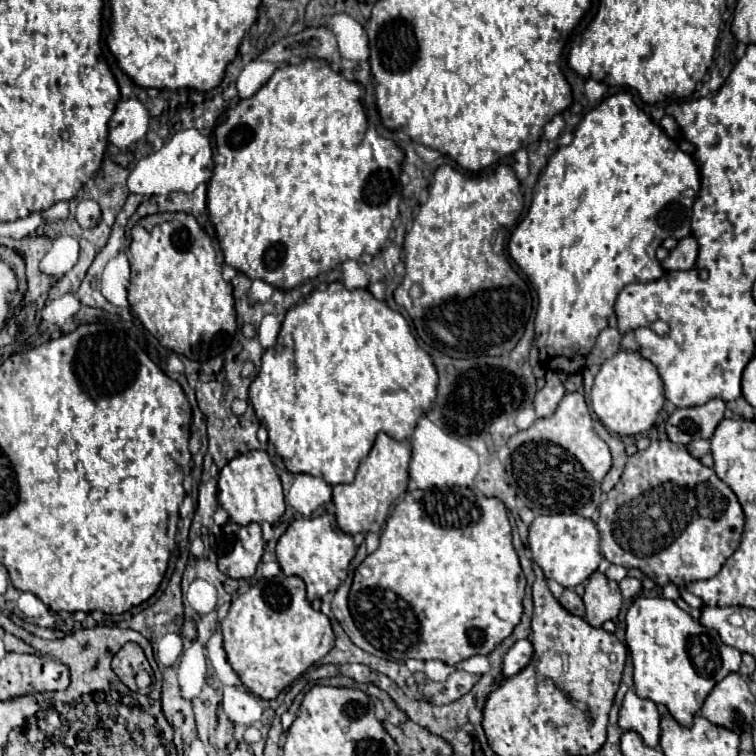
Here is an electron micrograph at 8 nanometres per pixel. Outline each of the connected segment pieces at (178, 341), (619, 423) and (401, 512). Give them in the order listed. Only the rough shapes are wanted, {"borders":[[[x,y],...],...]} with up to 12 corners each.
{"borders":[[[188,213],[130,233],[128,301],[194,361],[236,333],[234,289]],[[620,349],[594,379],[592,411],[638,435],[664,405],[658,369]],[[410,491],[348,607],[396,661],[454,667],[522,617],[500,499]]]}

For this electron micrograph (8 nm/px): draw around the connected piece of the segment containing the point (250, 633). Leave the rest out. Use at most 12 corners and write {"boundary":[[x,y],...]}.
{"boundary":[[300,577],[252,585],[220,621],[228,663],[276,699],[334,645]]}

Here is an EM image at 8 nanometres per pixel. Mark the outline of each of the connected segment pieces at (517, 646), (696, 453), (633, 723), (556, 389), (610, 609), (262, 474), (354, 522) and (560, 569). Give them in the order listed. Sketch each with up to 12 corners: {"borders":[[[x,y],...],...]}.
{"borders":[[[528,639],[516,641],[502,659],[502,675],[520,673],[532,659]],[[706,439],[688,443],[692,457],[700,459],[710,451]],[[628,689],[618,725],[638,731],[646,745],[660,739],[656,703]],[[554,371],[536,393],[538,417],[550,417],[566,389]],[[594,573],[584,593],[592,627],[614,619],[622,605],[616,581]],[[266,451],[219,472],[218,501],[238,525],[276,523],[280,477]],[[378,433],[332,501],[338,529],[380,533],[408,487],[412,445]],[[540,515],[528,547],[548,579],[584,583],[602,561],[580,515]]]}

